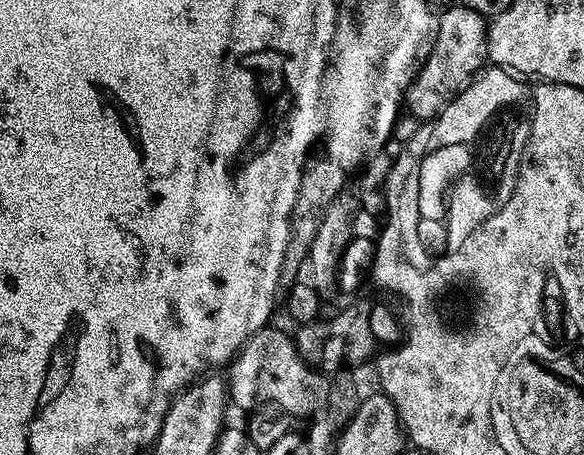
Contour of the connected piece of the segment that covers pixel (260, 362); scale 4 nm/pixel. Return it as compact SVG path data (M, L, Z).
M273 327L260 328L233 357L227 368L228 395L232 403L234 400L241 408L252 409L258 402L264 402L290 418L316 417L329 400L330 381L325 381L327 376L324 371L316 367L313 369L297 353L297 344L287 333Z

